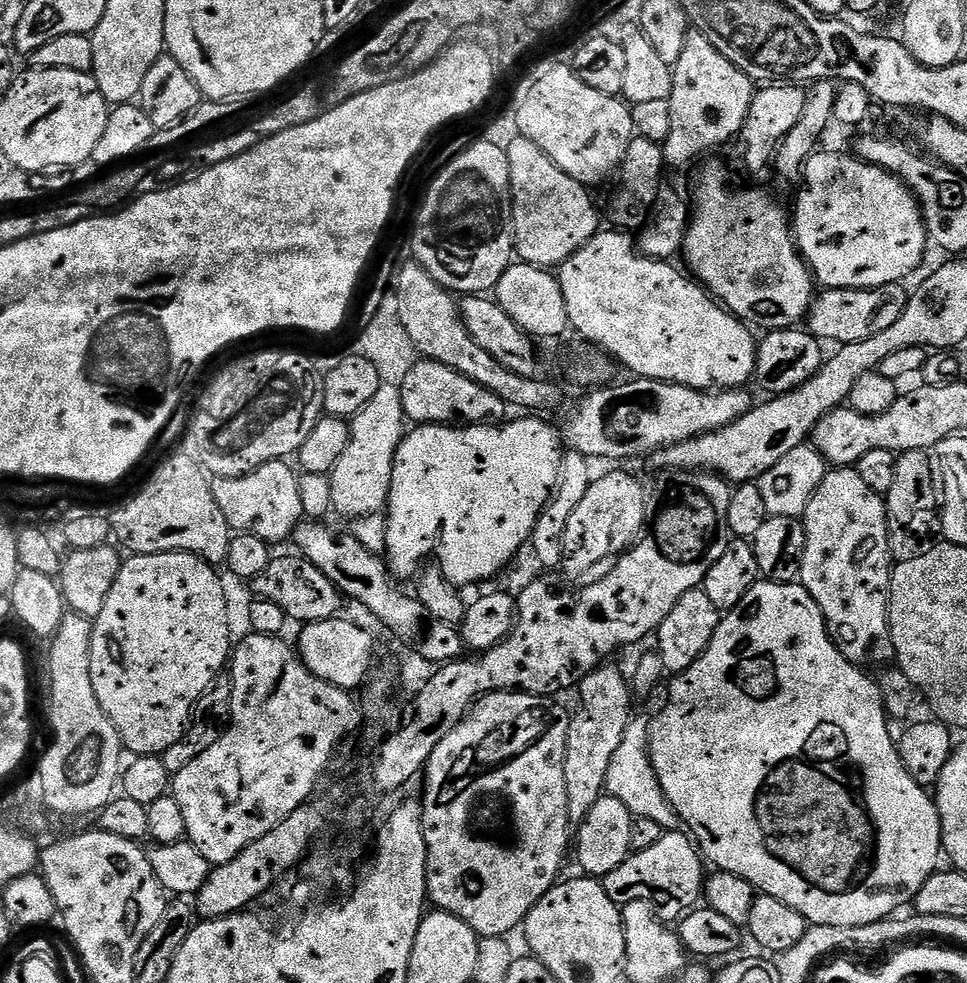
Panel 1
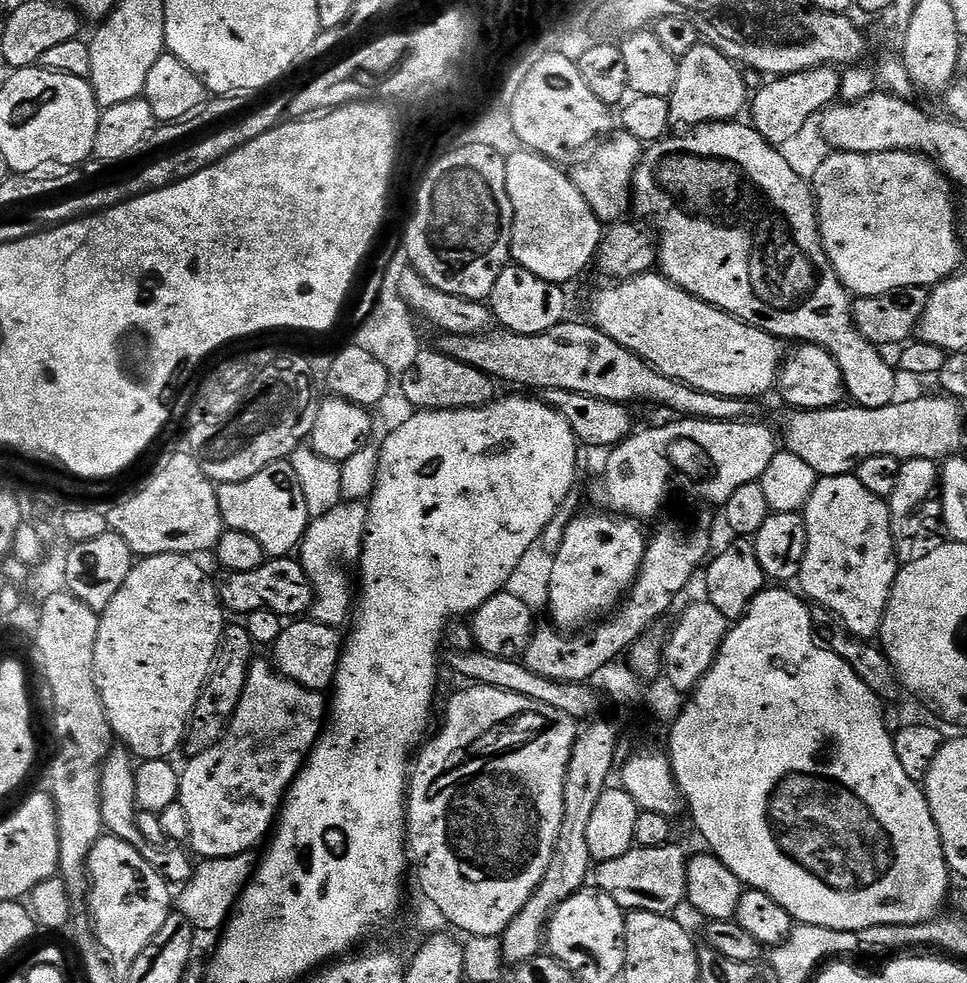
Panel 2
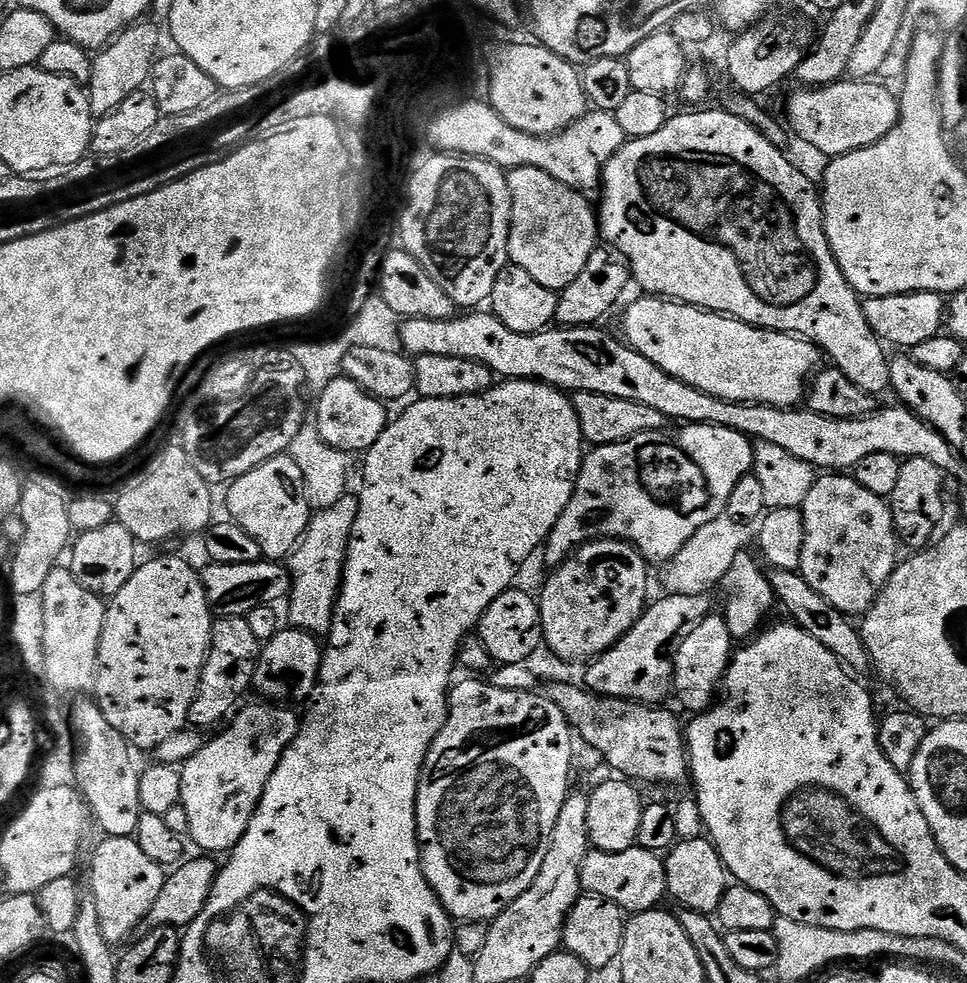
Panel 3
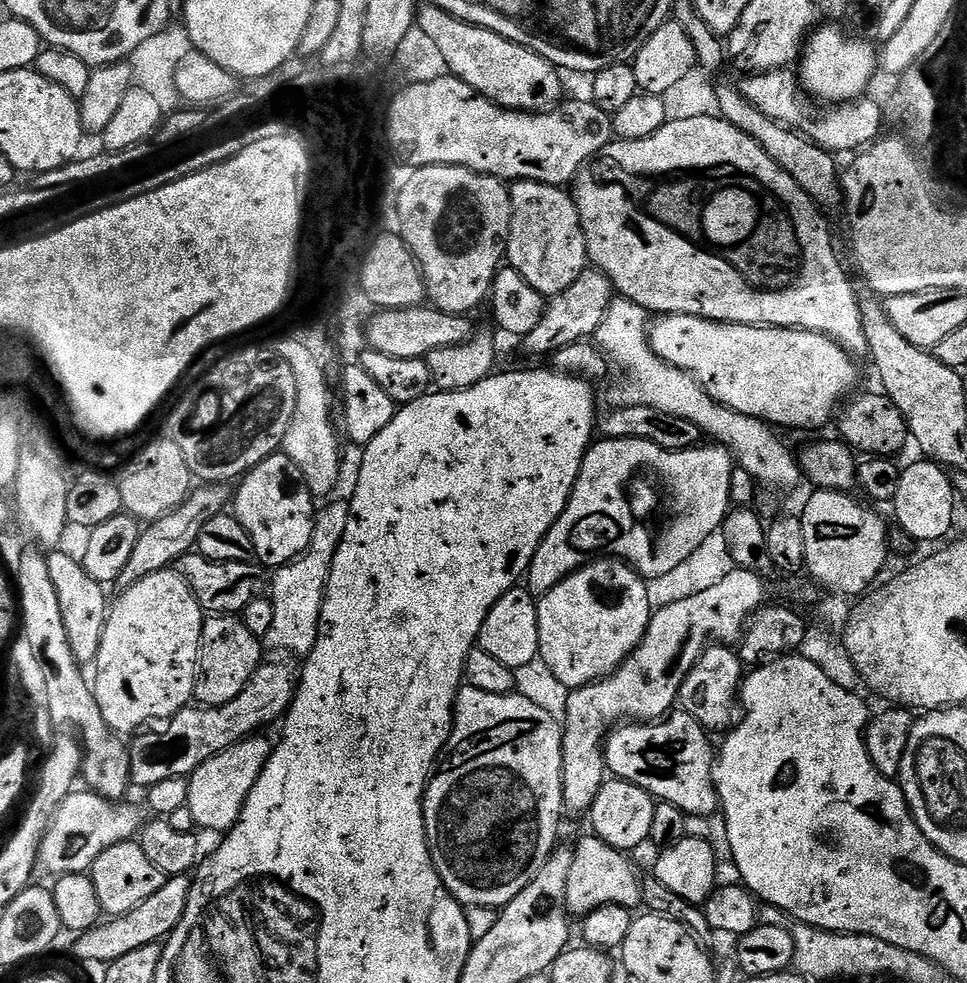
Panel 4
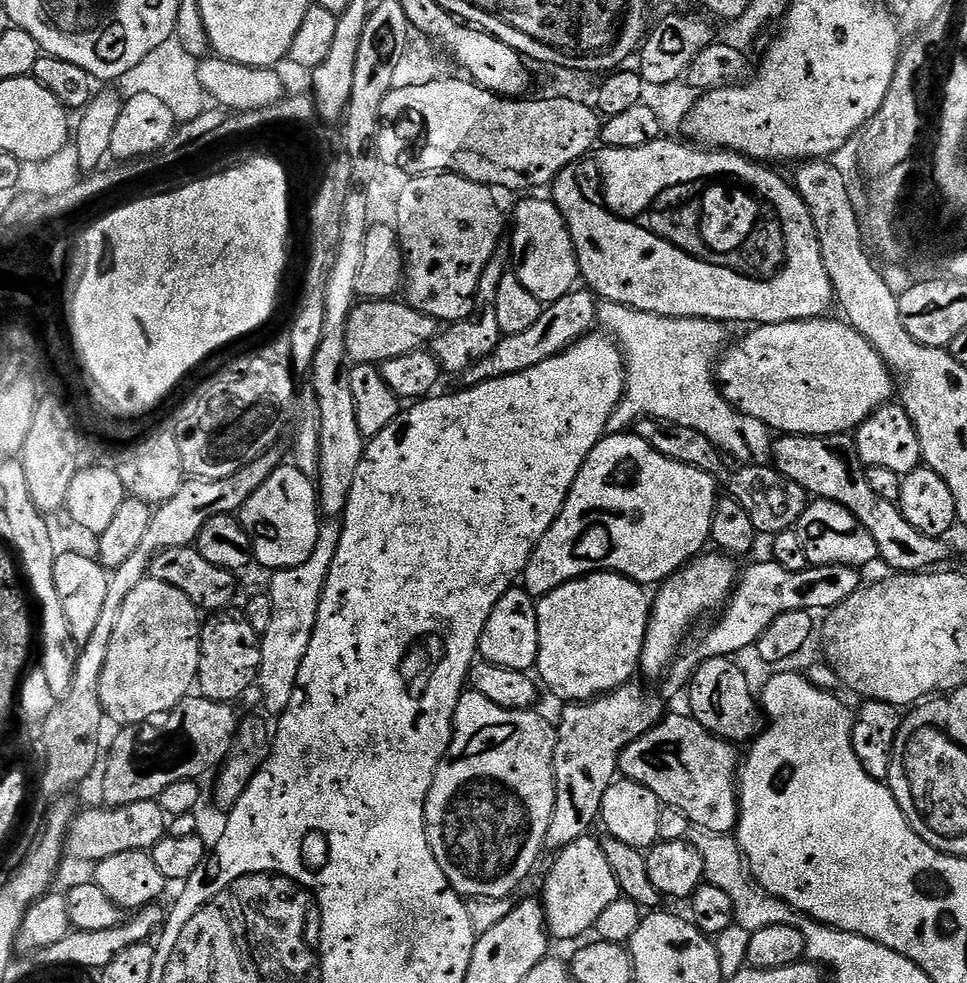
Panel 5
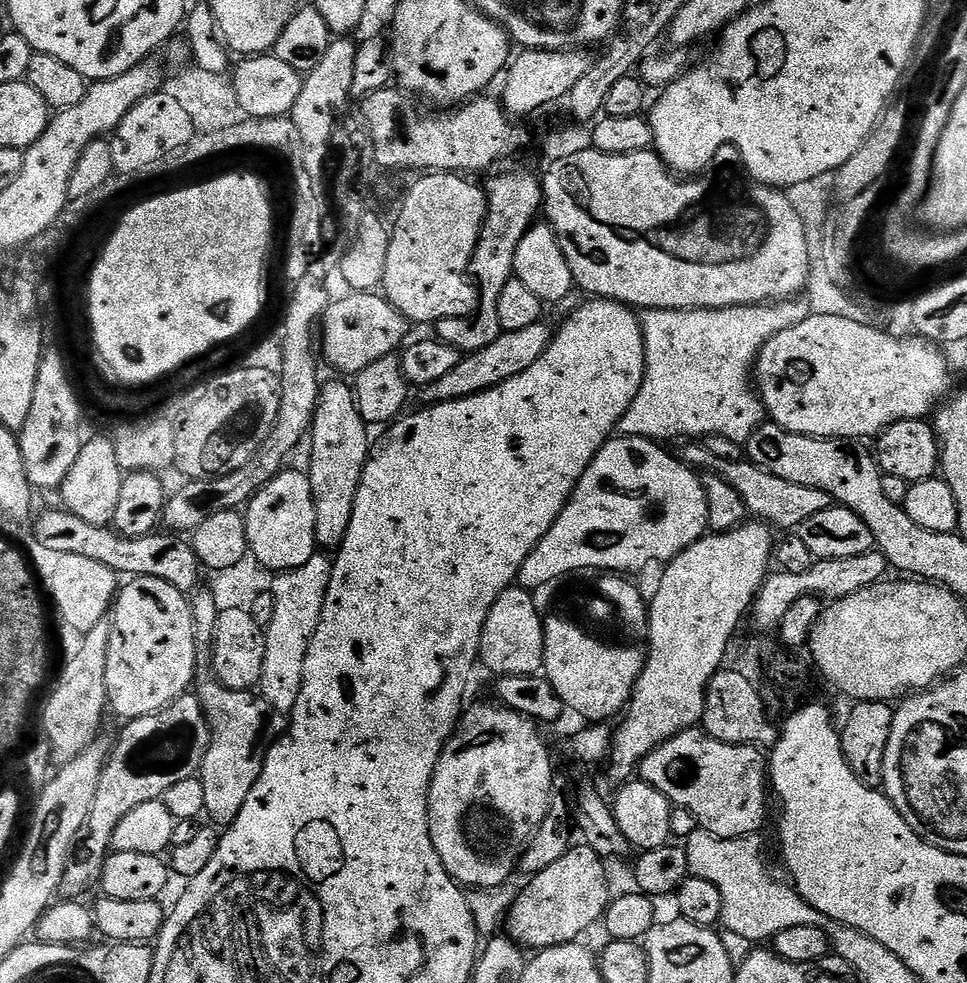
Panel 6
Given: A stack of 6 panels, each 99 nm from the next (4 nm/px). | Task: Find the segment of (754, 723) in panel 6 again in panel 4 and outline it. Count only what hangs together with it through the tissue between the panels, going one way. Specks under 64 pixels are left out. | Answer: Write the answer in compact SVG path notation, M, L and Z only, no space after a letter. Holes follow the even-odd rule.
M709 646L704 649L690 674L686 674L686 682L682 682L680 687L679 703L683 711L689 712L709 733L715 734L719 728L731 729L738 716L738 697L745 675L742 661L731 647Z

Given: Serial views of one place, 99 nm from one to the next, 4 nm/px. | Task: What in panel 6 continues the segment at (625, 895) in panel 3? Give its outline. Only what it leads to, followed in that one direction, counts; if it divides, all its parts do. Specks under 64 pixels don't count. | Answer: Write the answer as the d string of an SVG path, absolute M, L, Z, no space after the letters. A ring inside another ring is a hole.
M587 846L569 848L554 866L531 877L521 887L520 897L508 911L506 935L521 949L539 950L559 944L571 944L581 939L587 928L601 923L610 903L608 872L605 861L594 849Z

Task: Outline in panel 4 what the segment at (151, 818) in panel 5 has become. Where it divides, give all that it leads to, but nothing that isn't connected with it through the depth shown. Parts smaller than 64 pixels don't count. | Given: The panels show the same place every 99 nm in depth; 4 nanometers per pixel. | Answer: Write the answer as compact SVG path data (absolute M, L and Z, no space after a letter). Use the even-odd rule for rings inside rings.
M74 790L56 807L56 813L44 831L38 849L41 869L53 872L53 877L87 873L97 858L110 846L135 841L146 823L143 807L129 802L115 802L91 790Z

